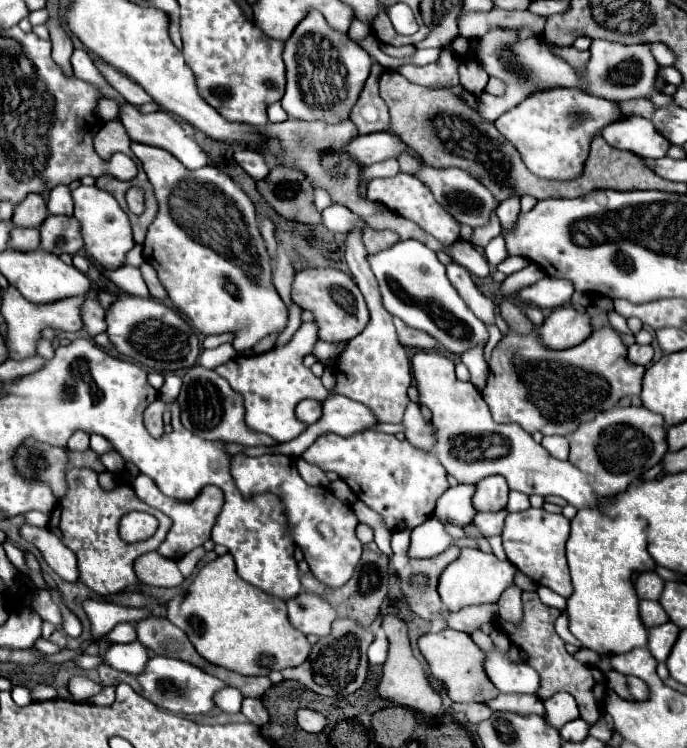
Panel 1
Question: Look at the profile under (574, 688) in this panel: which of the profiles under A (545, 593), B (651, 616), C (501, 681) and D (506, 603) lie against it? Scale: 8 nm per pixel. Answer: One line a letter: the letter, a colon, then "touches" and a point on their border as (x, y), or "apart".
A: touches (546, 604)
B: apart
C: touches (538, 674)
D: touches (522, 613)

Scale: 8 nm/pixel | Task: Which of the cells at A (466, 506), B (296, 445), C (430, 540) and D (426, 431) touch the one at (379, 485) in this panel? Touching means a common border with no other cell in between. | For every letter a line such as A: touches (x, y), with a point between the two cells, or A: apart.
A: touches (438, 499)
B: touches (336, 434)
C: touches (422, 522)
D: touches (417, 446)

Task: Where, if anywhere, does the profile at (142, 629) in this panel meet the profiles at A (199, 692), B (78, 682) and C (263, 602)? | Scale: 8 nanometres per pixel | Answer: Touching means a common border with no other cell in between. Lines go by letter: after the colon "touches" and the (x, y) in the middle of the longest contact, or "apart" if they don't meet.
A: touches (188, 662)
B: apart
C: touches (190, 641)

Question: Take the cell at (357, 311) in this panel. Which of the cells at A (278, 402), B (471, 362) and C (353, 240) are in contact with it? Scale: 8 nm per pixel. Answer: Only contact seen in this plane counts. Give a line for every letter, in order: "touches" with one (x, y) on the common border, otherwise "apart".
A: touches (318, 329)
B: apart
C: touches (365, 303)

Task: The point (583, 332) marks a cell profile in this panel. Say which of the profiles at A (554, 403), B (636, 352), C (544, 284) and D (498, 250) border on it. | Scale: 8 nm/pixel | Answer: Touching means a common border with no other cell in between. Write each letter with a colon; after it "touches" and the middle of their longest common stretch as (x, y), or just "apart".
A: touches (563, 348)
B: apart
C: touches (561, 306)
D: apart

